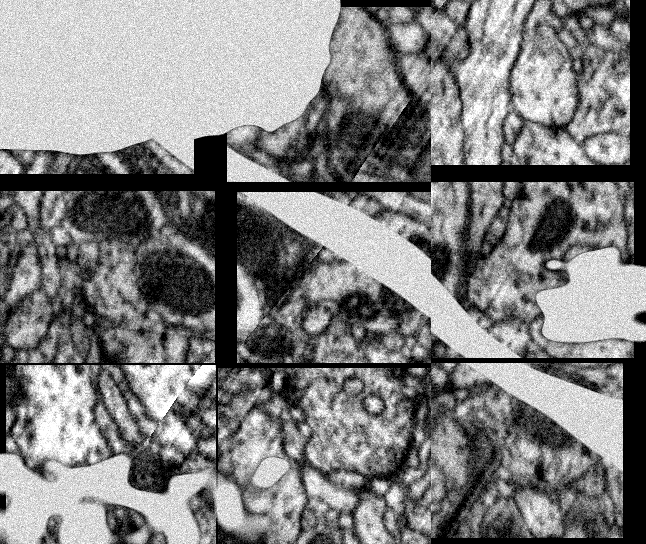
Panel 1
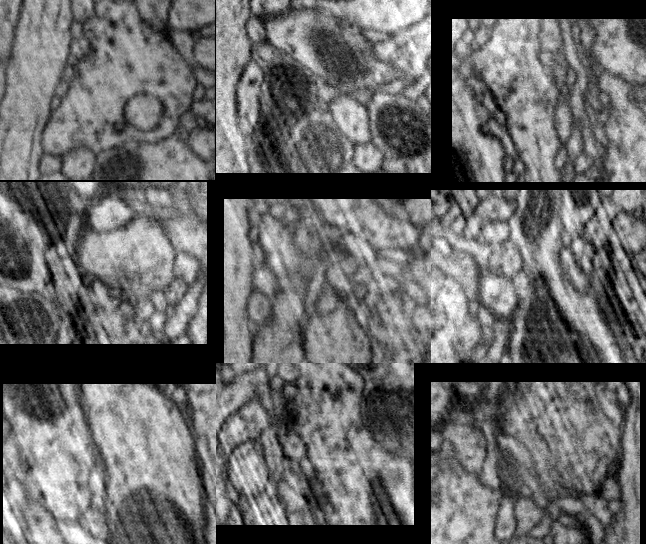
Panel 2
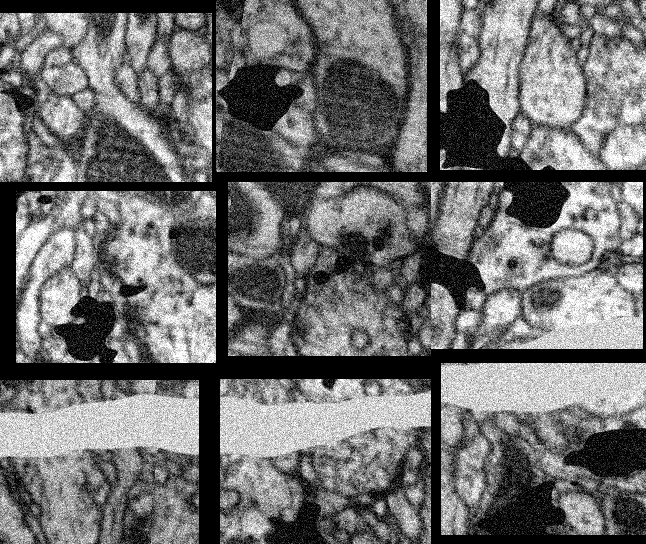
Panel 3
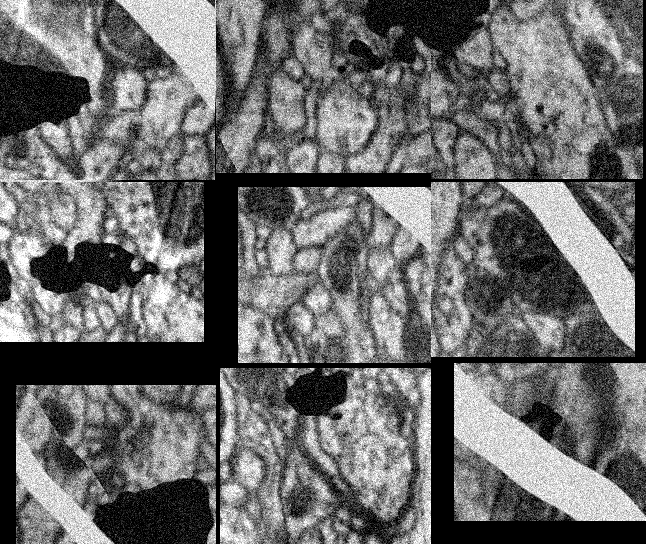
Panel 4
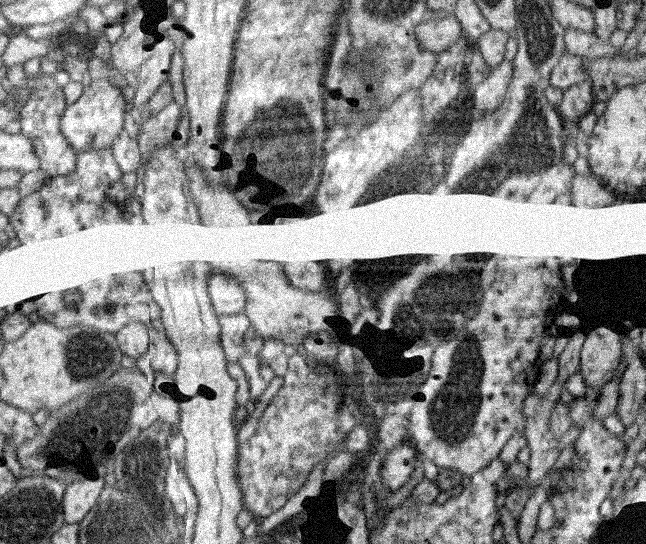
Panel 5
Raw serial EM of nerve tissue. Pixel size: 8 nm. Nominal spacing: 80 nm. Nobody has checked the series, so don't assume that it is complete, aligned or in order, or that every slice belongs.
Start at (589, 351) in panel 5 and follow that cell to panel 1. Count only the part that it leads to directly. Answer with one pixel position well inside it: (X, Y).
(29, 323)

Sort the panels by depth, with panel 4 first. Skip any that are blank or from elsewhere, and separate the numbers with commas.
4, 5, 2, 3, 1

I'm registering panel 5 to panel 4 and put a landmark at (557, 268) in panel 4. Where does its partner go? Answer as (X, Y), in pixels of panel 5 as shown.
(73, 433)

